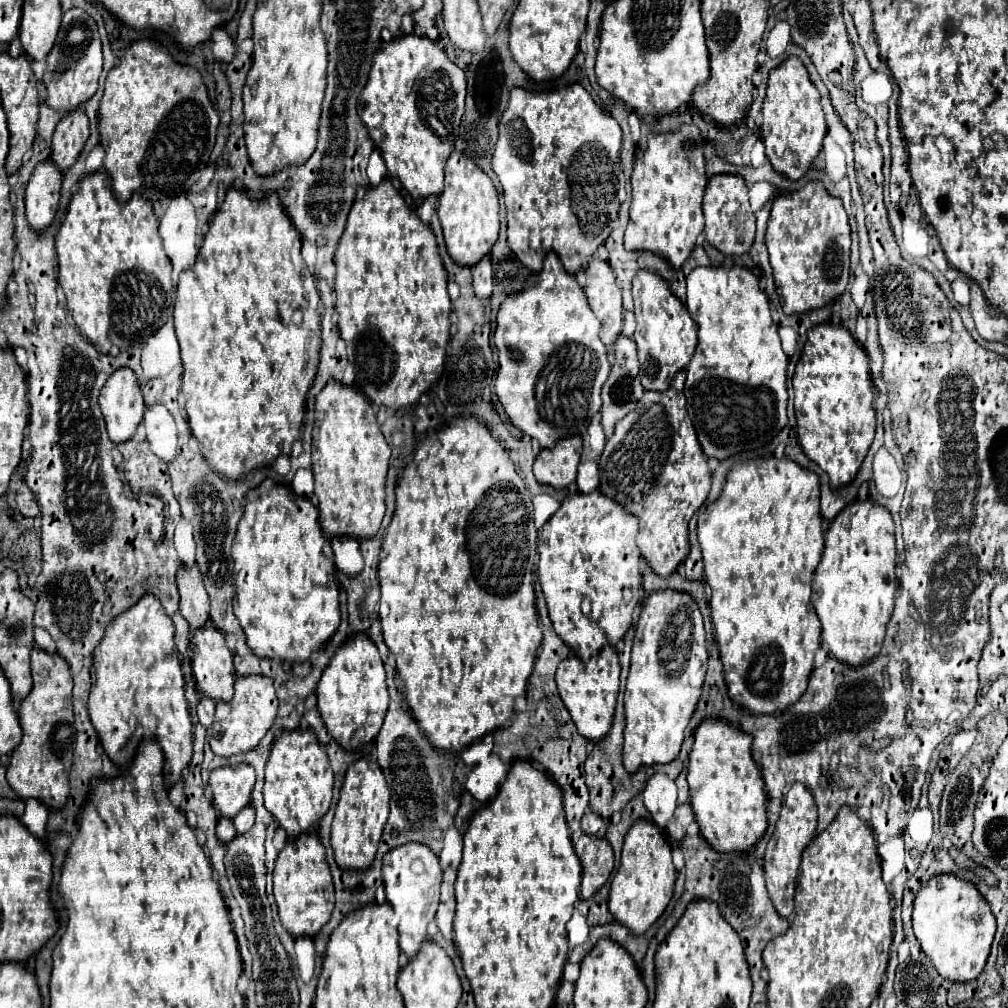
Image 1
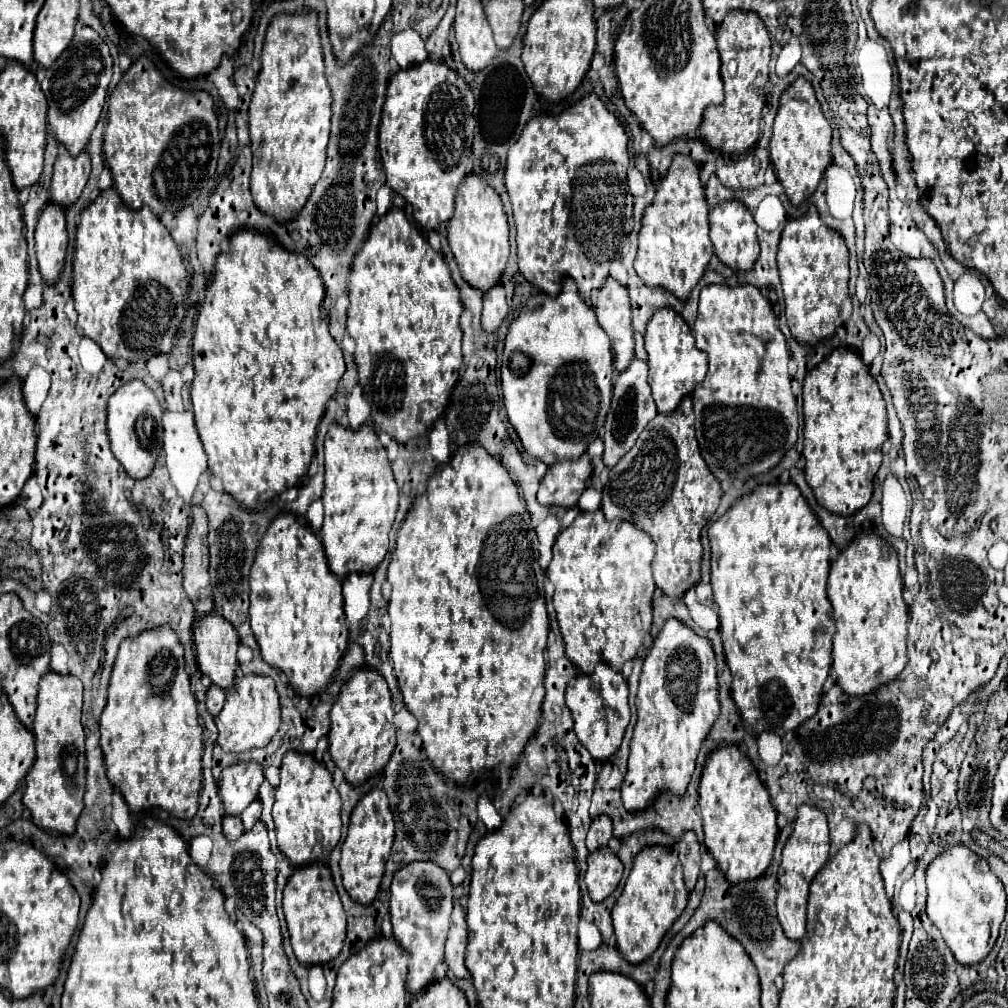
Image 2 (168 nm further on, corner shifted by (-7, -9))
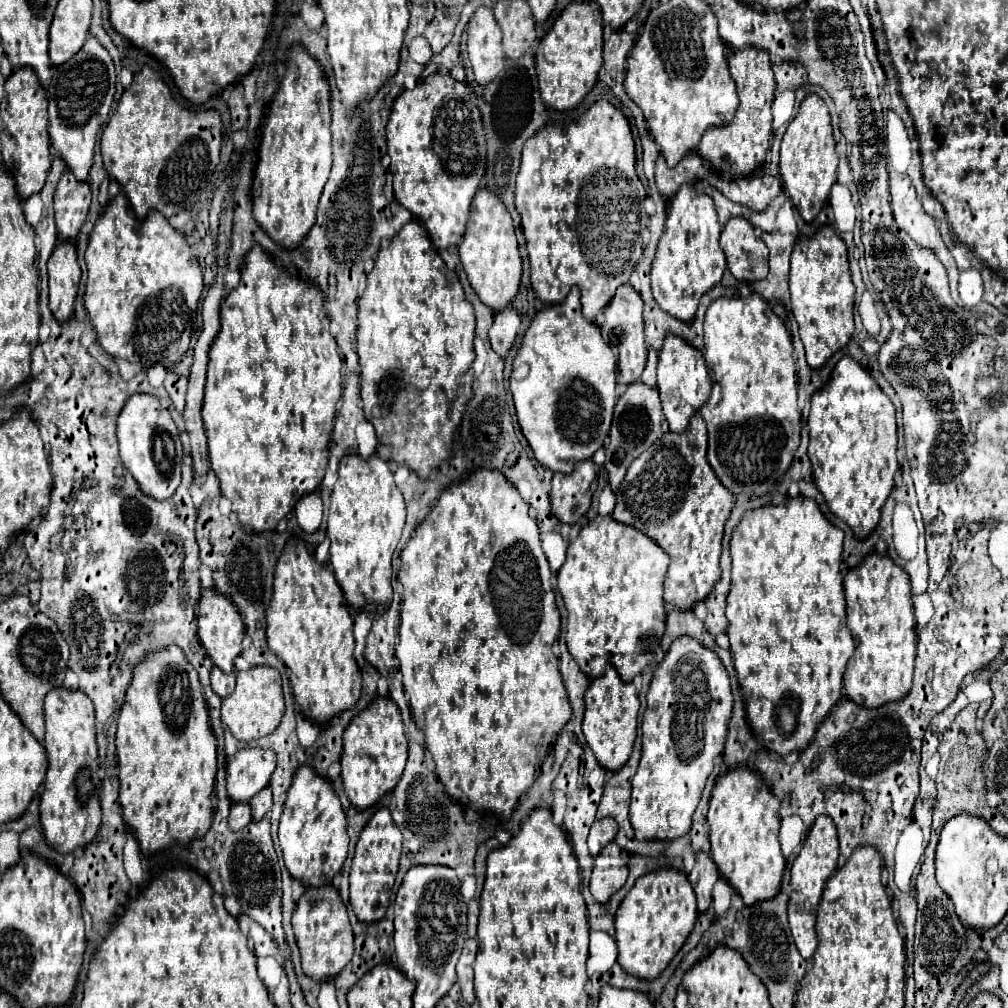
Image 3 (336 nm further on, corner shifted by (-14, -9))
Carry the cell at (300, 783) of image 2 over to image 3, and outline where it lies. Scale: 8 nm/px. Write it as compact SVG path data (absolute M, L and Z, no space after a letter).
M302 766L288 790L284 812L280 818L280 848L284 854L284 864L290 876L304 886L326 886L338 874L348 856L348 834L346 834L346 814L332 784L320 778L312 768Z

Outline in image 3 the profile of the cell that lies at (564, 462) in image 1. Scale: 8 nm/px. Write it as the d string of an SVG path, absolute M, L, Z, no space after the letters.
M582 460L576 464L572 474L556 472L552 478L550 502L554 516L566 524L578 524L586 510L596 488L596 466L592 460Z

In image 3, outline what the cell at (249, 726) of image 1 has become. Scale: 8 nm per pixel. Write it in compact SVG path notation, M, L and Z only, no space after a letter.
M254 666L248 672L238 672L236 688L222 700L222 724L230 728L238 740L256 740L276 730L284 714L280 672L272 666Z

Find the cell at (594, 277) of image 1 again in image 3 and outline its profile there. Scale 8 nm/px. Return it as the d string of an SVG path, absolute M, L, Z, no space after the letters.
M624 284L616 290L612 302L604 310L606 322L602 326L602 338L608 340L612 352L616 354L616 382L618 384L632 384L640 380L640 374L646 366L648 348L644 344L644 318L642 318L642 300L640 294L630 286Z

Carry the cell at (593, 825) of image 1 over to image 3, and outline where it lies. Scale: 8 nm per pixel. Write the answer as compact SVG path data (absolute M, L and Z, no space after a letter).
M602 818L596 820L590 828L590 836L588 836L588 850L592 856L596 856L608 842L614 840L618 832L618 824L612 818Z

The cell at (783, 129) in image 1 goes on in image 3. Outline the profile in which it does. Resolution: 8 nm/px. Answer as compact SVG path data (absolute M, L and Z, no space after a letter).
M808 94L806 100L800 104L798 114L788 124L780 150L782 182L786 186L792 204L798 208L800 216L806 222L812 222L826 206L830 188L836 182L836 168L838 168L838 154L832 136L828 108L820 96Z

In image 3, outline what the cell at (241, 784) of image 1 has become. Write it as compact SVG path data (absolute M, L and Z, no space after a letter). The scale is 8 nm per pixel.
M242 748L226 764L226 790L232 802L250 802L264 786L270 784L270 776L276 768L276 754L264 748Z

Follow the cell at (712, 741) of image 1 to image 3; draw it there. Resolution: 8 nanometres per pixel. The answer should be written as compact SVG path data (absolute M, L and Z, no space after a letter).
M746 766L732 768L728 774L720 776L714 786L708 810L712 858L720 876L736 890L736 894L740 894L746 906L772 900L776 892L780 892L786 858L782 856L778 842L778 810L780 802L776 796L764 780Z

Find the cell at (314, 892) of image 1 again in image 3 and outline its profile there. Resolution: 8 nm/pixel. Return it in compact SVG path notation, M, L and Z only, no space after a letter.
M332 886L306 888L294 910L292 926L296 934L296 944L302 954L302 968L308 978L316 982L330 980L338 976L342 968L352 960L354 952L352 926L348 922L348 912L340 894Z

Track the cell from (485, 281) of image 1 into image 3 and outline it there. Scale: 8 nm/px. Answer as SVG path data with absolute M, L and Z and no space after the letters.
M504 308L494 314L494 324L490 328L490 346L500 356L506 358L506 354L514 348L520 328L520 316L514 308Z

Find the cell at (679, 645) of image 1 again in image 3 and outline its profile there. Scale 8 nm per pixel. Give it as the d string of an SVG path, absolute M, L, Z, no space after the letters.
M688 636L674 640L664 662L656 668L648 690L648 708L642 724L642 758L638 772L632 778L630 822L638 840L676 840L690 830L692 814L700 802L706 780L714 770L714 760L724 750L730 714L730 682L718 654Z

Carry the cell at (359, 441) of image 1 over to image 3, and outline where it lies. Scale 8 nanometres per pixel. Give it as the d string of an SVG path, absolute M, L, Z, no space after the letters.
M356 454L340 460L338 480L330 494L328 538L330 538L330 568L344 590L348 606L358 612L368 606L388 606L392 602L392 568L390 560L400 540L406 518L402 492L394 484L394 476L378 454L368 462Z

